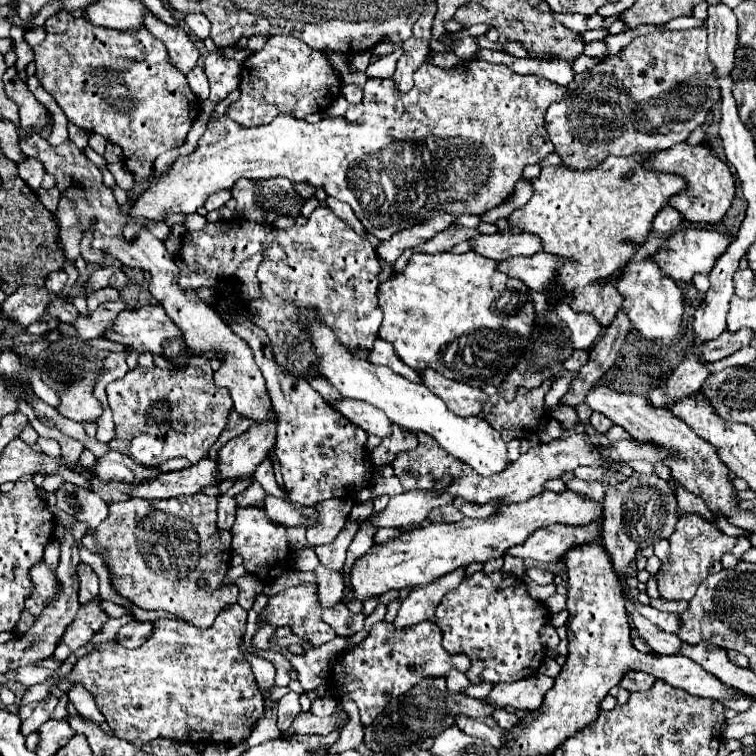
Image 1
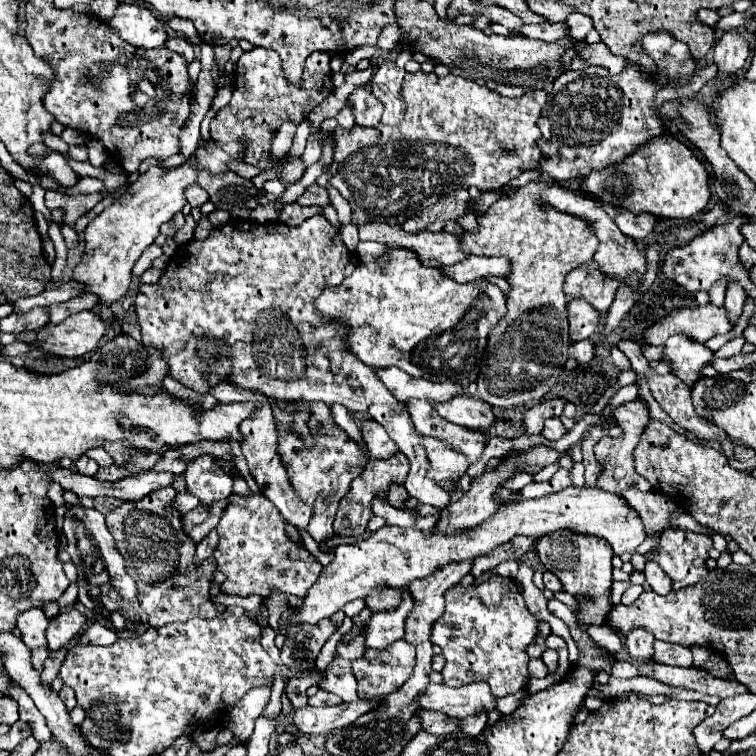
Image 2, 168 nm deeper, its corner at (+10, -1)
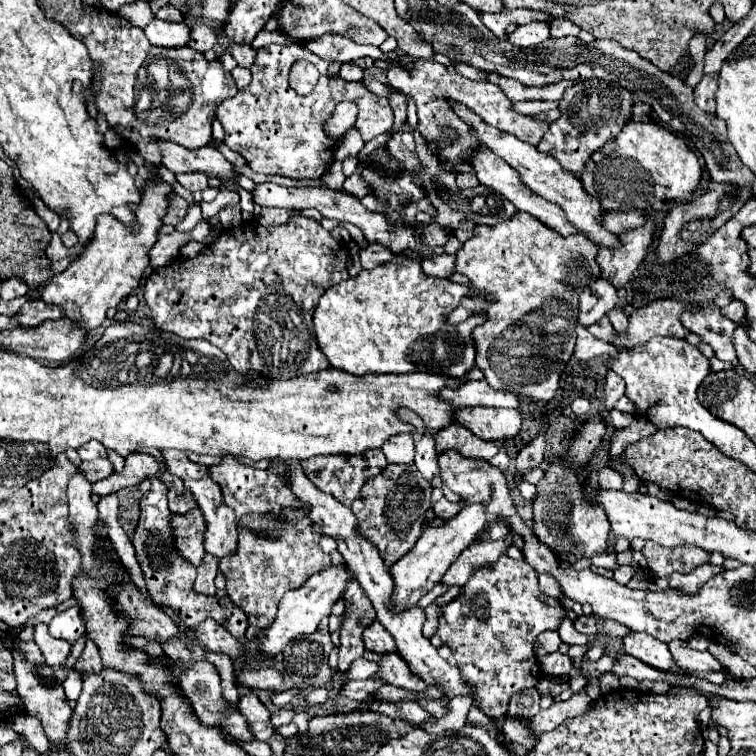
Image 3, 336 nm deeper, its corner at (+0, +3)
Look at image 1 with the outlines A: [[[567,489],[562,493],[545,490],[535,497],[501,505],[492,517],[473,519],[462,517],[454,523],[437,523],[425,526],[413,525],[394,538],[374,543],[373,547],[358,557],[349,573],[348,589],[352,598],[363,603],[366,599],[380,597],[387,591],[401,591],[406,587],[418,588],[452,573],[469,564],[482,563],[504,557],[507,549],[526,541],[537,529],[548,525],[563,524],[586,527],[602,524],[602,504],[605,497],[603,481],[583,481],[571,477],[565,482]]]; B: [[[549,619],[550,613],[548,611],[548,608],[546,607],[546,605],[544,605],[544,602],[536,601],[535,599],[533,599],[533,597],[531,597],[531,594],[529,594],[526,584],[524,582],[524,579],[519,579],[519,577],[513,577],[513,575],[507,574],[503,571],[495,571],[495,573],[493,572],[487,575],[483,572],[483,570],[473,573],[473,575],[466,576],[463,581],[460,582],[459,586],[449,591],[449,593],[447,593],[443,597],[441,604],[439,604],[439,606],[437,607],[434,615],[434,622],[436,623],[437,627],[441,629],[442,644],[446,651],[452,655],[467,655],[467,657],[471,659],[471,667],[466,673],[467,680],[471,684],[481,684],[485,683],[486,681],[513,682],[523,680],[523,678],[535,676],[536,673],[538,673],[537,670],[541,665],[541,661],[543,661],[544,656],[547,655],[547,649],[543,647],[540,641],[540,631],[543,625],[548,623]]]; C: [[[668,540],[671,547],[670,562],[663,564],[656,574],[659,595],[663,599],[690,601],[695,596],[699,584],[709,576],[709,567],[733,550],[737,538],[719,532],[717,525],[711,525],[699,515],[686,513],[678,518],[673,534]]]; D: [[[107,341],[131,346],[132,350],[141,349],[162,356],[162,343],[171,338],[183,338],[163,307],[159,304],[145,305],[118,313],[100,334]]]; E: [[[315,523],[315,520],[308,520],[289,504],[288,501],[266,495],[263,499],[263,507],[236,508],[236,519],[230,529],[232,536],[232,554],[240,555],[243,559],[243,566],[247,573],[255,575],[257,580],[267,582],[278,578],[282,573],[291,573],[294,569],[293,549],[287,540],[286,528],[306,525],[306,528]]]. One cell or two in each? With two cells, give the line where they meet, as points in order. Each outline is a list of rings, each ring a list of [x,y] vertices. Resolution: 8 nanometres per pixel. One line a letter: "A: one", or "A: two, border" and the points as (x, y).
A: two, border (567, 488), (579, 491), (600, 503)
B: one
C: one
D: one
E: two, border (263, 506), (266, 514), (285, 528)

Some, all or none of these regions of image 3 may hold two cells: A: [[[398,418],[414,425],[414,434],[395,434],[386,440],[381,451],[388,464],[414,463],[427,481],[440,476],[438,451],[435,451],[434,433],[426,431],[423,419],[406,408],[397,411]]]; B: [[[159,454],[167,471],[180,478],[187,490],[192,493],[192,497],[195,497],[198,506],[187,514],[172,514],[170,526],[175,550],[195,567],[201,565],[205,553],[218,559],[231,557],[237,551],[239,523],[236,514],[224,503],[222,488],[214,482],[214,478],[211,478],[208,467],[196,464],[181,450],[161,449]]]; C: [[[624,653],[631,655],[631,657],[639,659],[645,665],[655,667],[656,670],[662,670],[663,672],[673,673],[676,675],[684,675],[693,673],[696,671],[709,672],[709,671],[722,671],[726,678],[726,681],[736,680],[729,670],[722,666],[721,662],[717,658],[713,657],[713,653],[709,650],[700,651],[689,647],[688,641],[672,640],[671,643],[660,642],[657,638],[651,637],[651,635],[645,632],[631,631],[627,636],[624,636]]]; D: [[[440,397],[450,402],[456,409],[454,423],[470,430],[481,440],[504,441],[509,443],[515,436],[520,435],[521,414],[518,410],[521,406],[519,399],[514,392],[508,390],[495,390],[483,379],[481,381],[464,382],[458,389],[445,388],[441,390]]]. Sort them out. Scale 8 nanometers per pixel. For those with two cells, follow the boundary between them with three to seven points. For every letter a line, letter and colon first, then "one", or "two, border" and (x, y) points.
A: two, border (412, 435), (414, 449), (414, 462)
B: two, border (198, 506), (205, 520), (203, 535), (203, 549), (205, 552)
C: two, border (668, 643), (667, 647), (671, 654), (671, 659), (689, 672)
D: two, border (456, 409), (464, 406), (495, 406), (517, 409)

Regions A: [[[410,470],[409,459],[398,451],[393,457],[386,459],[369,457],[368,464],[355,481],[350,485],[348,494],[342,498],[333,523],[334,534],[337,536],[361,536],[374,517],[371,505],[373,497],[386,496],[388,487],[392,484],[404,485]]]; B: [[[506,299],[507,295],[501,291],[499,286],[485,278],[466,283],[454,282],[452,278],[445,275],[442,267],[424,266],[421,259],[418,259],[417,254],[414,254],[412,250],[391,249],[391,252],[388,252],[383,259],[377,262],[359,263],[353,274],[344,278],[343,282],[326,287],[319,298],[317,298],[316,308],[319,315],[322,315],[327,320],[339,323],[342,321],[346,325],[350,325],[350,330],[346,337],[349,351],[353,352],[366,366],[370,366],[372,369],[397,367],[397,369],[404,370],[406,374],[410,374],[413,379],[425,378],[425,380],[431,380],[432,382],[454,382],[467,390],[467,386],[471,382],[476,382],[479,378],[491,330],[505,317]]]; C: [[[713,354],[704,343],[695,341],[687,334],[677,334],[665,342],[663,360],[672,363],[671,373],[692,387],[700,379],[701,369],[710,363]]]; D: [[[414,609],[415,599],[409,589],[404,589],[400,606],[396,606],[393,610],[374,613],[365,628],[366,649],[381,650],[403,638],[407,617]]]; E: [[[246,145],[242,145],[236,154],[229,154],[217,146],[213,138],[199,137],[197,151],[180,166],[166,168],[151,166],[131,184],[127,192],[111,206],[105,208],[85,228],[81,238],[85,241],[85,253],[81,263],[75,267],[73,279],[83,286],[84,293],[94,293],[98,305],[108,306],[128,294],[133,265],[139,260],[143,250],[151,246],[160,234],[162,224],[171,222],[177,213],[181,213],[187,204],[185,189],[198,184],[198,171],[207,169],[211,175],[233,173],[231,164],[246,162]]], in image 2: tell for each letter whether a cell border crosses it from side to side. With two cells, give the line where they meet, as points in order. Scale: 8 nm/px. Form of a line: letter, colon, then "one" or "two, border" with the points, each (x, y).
A: one
B: one
C: one
D: one
E: one

